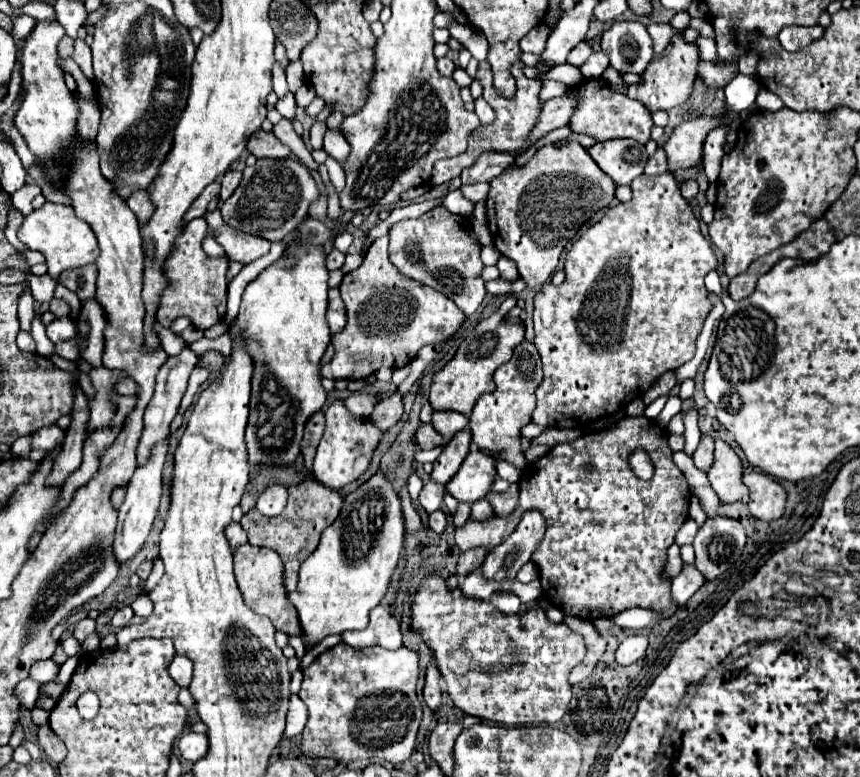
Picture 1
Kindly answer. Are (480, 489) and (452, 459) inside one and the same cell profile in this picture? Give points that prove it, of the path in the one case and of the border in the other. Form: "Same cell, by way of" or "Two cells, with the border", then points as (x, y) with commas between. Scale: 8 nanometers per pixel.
Two cells, with the border (445, 487), (458, 473), (462, 462), (470, 453), (472, 446)

